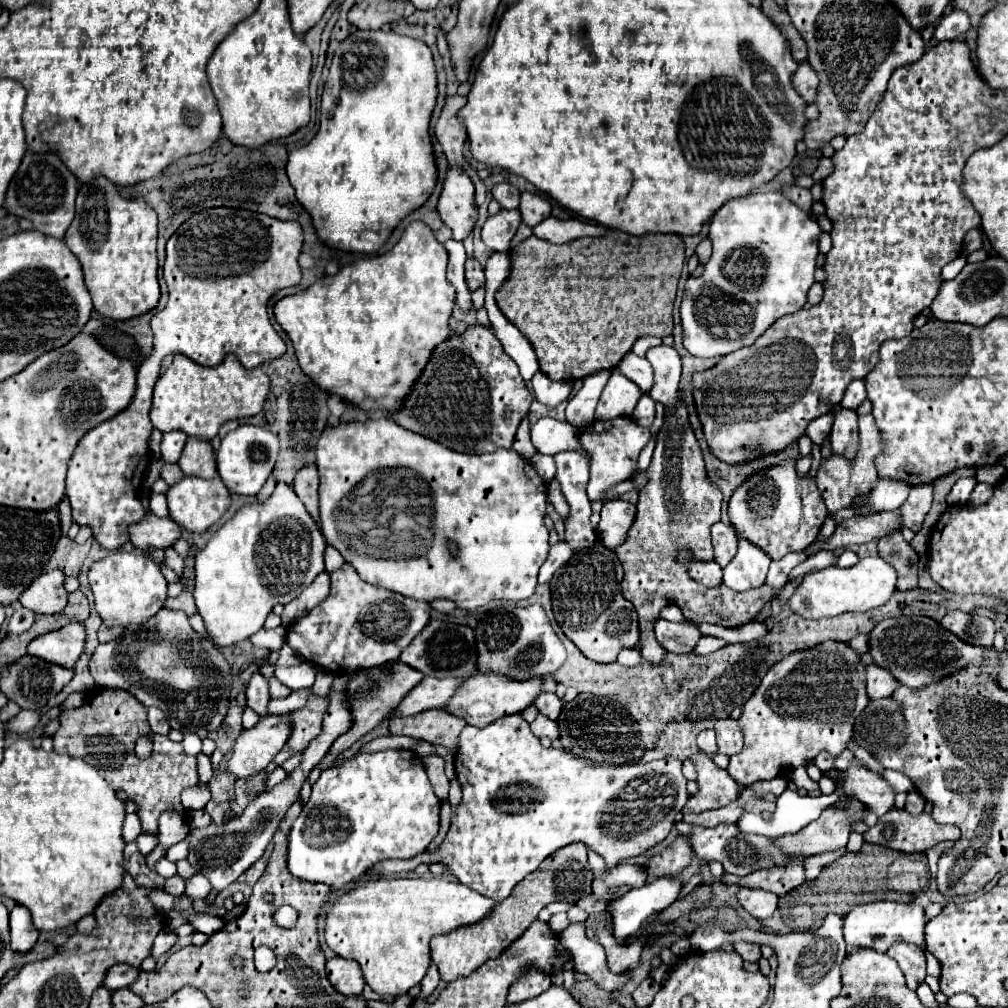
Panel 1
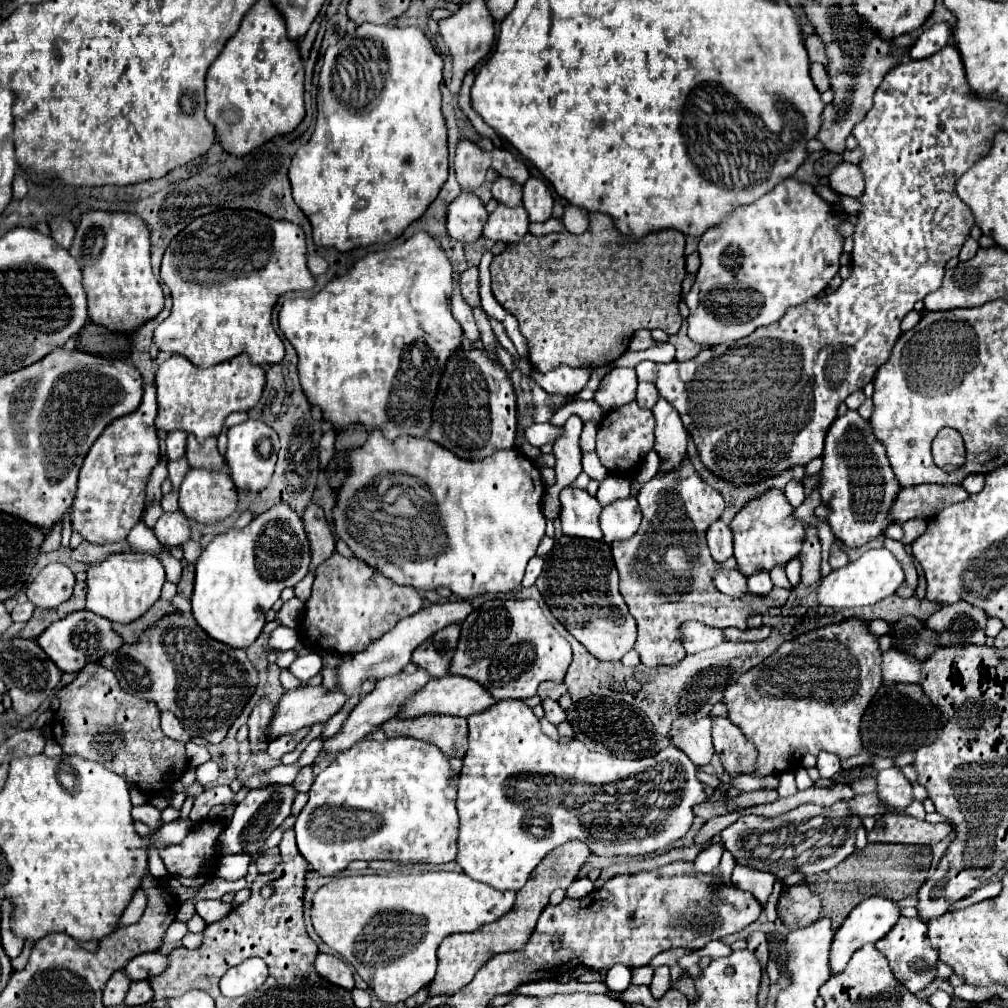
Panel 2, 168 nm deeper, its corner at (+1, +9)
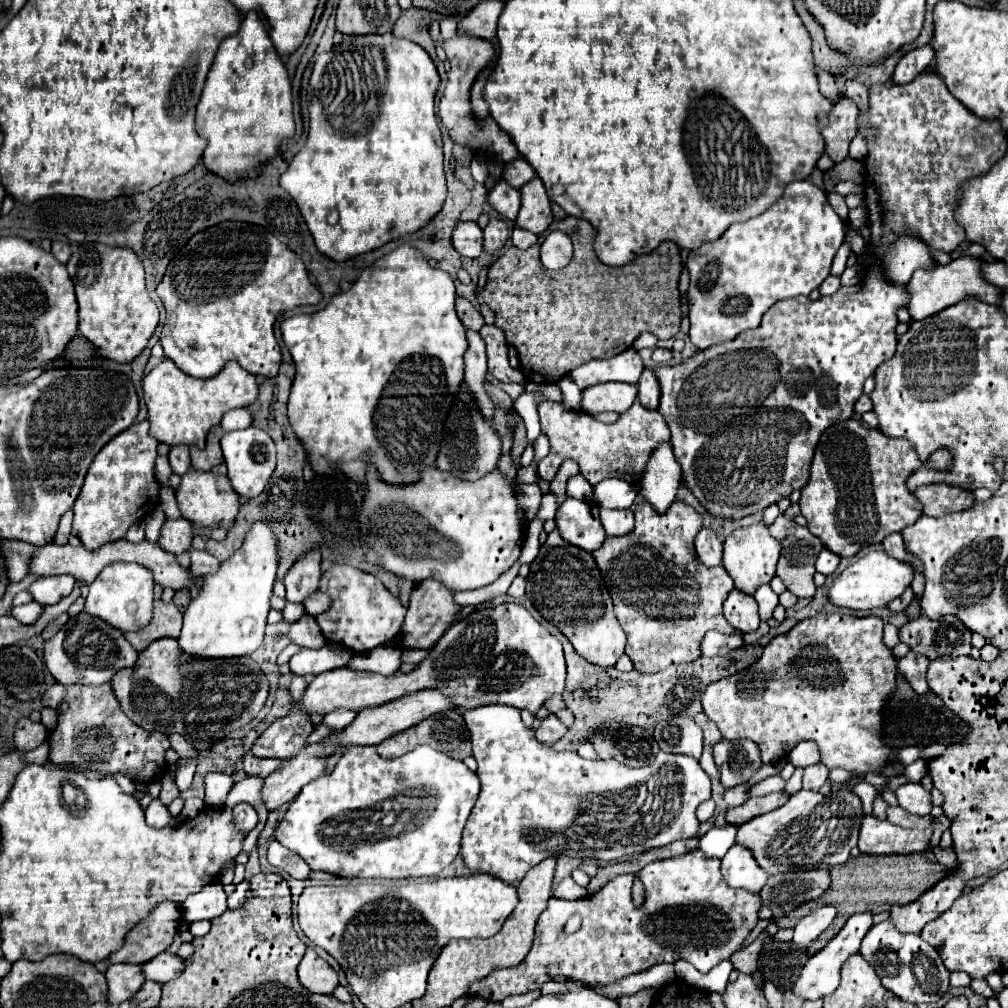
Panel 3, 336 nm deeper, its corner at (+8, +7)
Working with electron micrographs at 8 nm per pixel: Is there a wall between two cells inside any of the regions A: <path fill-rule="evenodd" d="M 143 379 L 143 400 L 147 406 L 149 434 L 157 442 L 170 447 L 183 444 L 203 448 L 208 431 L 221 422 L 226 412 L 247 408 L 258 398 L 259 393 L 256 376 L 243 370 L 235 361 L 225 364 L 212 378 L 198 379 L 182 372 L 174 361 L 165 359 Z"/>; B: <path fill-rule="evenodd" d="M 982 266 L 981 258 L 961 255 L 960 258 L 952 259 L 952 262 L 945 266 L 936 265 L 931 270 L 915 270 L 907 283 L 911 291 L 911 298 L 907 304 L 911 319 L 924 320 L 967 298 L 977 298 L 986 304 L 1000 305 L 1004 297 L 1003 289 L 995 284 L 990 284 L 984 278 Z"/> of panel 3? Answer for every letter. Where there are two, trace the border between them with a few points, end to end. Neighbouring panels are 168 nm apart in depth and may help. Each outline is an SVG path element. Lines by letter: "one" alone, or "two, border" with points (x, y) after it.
A: one
B: one

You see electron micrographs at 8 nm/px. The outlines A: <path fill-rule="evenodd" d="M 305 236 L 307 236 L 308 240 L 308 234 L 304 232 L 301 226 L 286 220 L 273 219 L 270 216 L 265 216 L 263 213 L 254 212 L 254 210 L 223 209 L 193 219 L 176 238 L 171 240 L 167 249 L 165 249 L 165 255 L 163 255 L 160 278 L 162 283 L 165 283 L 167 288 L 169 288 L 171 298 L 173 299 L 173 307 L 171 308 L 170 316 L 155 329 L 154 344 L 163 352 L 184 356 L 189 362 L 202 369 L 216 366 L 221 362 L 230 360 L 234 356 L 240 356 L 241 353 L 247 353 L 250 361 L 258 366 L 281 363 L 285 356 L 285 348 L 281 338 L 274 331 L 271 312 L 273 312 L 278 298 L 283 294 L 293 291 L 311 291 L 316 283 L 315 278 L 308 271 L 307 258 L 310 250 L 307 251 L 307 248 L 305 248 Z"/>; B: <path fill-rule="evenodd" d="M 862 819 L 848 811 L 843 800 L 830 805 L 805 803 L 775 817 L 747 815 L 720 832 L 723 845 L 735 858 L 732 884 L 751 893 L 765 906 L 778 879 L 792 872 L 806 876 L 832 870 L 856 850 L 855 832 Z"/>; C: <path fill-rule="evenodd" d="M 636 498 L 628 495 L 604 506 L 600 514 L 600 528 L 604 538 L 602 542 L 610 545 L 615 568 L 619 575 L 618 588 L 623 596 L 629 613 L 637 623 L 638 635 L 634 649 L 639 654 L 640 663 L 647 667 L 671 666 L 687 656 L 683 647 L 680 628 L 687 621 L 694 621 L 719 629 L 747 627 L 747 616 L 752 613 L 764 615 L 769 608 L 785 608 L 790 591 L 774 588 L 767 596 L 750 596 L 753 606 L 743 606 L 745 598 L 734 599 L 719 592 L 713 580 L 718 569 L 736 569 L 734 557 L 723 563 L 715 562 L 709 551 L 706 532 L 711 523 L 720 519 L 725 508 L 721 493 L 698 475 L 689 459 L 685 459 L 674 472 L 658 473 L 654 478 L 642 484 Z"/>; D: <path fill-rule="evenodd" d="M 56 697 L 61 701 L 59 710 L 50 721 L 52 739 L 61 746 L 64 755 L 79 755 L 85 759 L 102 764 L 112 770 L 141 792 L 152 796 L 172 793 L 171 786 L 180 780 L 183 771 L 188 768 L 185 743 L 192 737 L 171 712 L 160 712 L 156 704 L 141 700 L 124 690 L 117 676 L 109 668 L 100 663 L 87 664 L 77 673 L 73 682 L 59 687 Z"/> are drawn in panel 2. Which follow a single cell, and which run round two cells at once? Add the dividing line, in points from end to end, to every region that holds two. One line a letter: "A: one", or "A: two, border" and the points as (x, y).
A: one
B: two, border (735, 863), (769, 871), (778, 878)
C: two, border (636, 498), (641, 512), (641, 521), (636, 531), (630, 537), (616, 539), (610, 545)
D: two, border (160, 712), (159, 724), (162, 731), (172, 739), (184, 743)

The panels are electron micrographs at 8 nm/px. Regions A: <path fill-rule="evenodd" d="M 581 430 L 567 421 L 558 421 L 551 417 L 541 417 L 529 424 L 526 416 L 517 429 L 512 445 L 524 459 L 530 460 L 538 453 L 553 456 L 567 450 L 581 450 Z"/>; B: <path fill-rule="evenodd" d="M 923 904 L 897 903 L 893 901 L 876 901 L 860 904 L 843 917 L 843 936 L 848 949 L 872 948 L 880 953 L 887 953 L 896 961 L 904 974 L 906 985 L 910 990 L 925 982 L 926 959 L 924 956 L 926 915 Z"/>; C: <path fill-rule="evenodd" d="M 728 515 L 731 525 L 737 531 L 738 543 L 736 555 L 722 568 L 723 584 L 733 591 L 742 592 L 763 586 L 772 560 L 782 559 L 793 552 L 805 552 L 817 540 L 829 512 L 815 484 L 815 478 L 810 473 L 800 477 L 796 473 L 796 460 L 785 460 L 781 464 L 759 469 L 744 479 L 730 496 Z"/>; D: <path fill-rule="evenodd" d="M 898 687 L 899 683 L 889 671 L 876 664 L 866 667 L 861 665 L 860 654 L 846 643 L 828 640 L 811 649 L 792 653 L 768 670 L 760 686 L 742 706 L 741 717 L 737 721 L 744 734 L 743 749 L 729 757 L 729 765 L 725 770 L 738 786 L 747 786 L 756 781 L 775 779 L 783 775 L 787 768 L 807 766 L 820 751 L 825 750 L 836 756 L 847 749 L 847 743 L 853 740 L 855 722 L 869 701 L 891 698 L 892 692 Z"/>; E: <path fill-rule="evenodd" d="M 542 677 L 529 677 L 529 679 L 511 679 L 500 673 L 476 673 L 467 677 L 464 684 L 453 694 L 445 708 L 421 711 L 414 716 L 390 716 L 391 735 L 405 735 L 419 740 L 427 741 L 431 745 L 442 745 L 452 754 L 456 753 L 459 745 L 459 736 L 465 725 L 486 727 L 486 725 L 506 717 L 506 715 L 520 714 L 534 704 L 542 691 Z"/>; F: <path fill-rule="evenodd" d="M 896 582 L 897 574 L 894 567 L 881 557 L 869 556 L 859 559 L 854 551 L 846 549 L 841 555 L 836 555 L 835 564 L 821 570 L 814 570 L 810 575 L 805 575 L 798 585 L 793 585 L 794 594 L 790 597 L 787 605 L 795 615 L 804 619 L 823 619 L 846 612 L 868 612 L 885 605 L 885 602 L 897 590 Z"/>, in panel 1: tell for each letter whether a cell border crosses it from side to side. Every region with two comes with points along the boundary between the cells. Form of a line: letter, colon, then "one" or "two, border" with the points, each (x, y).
A: two, border (531, 424), (530, 439), (537, 451)
B: two, border (923, 949), (918, 945), (901, 941), (892, 944), (886, 952)
C: two, border (738, 535), (759, 546), (773, 559)
D: two, border (866, 667), (865, 689), (867, 696), (871, 699)
E: two, border (445, 709), (460, 716), (467, 723)
F: two, border (859, 559), (854, 564), (846, 567), (834, 564)

